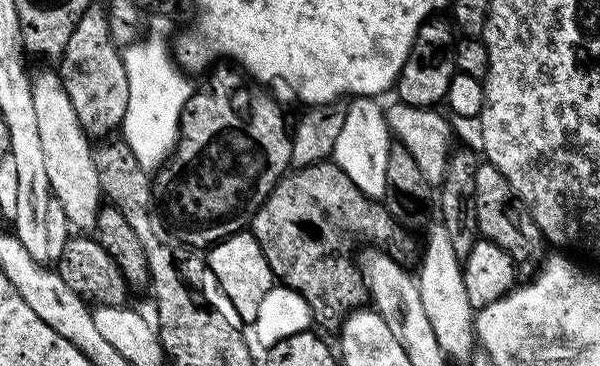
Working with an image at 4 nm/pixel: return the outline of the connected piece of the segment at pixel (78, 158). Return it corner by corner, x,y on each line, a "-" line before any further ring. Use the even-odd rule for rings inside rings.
56,71
39,72
32,77
32,96
43,149
45,170
52,197
62,204
67,221
83,232
94,229
96,216
102,203
100,176
92,158
92,143
80,128
72,102
63,91
62,82

